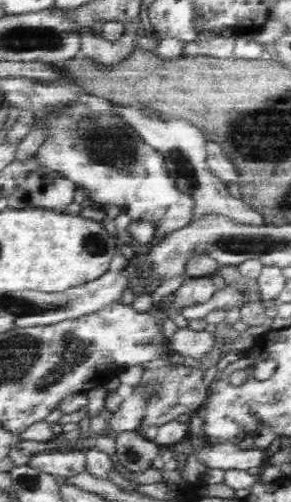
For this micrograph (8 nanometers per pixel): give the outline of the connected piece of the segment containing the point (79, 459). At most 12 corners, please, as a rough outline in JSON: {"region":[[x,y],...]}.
{"region":[[84,449],[36,454],[28,464],[46,474],[86,469]]}

